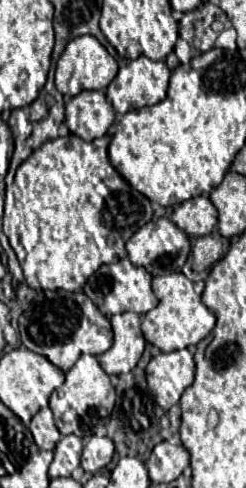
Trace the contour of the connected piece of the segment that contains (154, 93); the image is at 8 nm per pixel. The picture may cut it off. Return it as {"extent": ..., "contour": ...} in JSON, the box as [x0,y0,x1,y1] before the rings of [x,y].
{"extent":[106,56,170,135],"contour":[[[140,56],[136,60],[130,60],[128,64],[124,64],[118,70],[118,76],[106,88],[106,98],[108,98],[108,102],[114,106],[116,111],[116,121],[109,129],[108,134],[114,135],[118,122],[128,110],[136,110],[136,108],[142,108],[142,106],[158,104],[160,100],[164,100],[166,98],[166,90],[168,90],[168,80],[170,80],[170,70],[166,68],[166,64],[162,60],[154,62],[154,60],[146,58],[146,56]]]}

